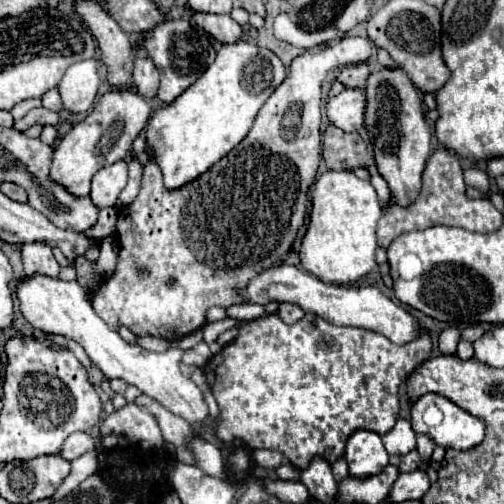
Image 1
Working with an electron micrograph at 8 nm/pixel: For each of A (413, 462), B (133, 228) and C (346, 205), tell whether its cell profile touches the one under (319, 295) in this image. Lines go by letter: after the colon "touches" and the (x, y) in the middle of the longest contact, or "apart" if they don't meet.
A: apart
B: touches (254, 277)
C: touches (323, 281)

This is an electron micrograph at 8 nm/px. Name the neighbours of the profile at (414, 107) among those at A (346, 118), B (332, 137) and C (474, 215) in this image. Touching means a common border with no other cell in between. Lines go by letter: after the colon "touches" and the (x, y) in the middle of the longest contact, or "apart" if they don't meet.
A: touches (362, 111)
B: touches (368, 149)
C: touches (420, 184)

